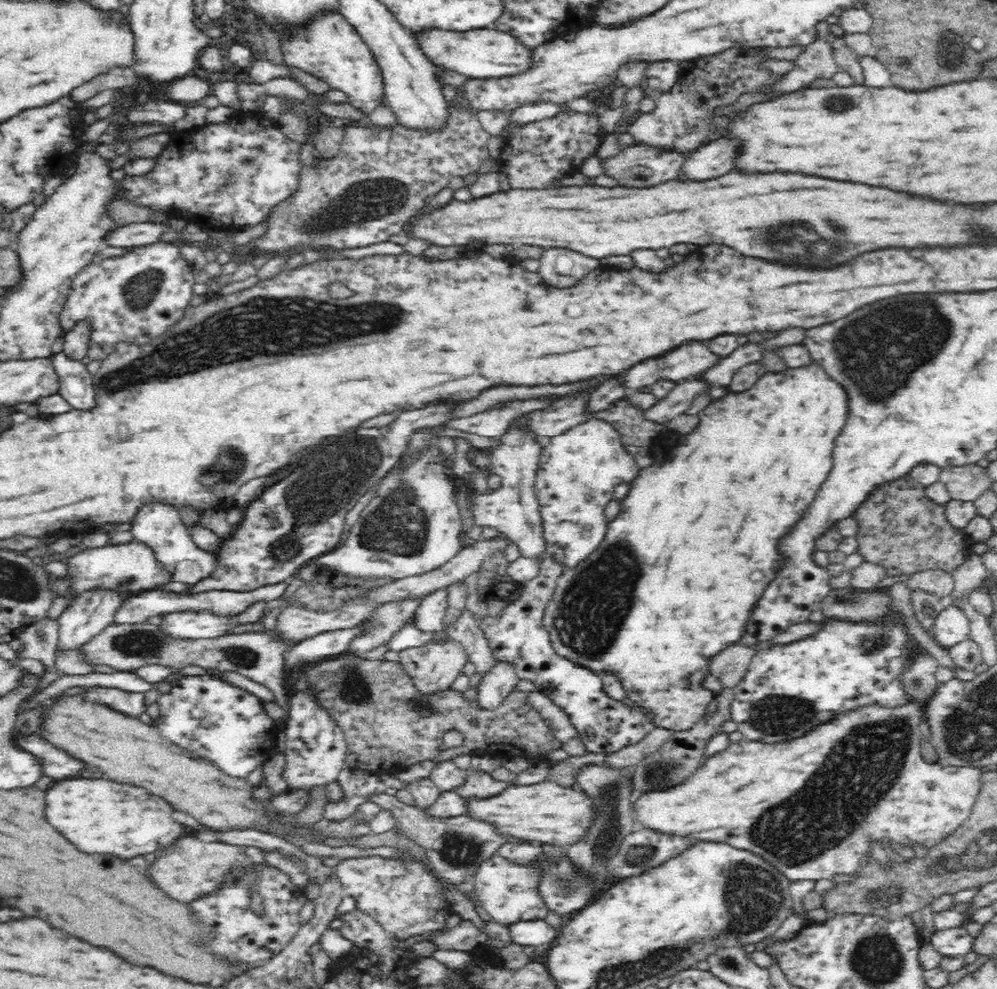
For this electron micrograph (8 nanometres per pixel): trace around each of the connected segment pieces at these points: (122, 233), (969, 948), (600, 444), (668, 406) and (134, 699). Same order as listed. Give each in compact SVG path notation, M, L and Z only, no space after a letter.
M135 222L122 224L108 234L109 247L139 247L158 242L170 230L170 224L164 222Z
M964 927L936 930L929 944L945 957L964 957L974 951L974 937Z
M590 420L553 436L544 447L536 474L536 492L543 506L543 538L546 556L565 570L576 569L598 551L609 534L606 504L614 500L614 488L640 474L634 455L628 452L616 429L603 420Z
M702 378L680 382L670 394L646 410L646 417L667 424L676 416L684 414L698 396L708 394L712 388L718 388L718 385L712 385L710 381Z
M92 685L91 687L84 687L79 696L85 702L111 708L111 710L130 718L137 719L138 716L146 714L146 710L148 710L145 692L126 692L119 688Z

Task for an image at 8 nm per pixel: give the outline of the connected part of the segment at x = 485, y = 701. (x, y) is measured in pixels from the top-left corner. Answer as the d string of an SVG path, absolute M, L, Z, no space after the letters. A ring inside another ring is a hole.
M497 662L478 684L477 698L480 705L493 709L501 704L504 697L520 682L514 662Z

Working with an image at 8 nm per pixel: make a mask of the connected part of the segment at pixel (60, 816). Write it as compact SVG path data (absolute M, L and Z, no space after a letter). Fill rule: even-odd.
M62 780L48 790L48 822L56 824L84 852L108 852L122 858L144 856L174 844L186 834L186 826L172 818L174 808L160 796L116 780Z

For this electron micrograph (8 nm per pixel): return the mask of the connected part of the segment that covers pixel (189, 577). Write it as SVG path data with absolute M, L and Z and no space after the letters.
M158 501L147 502L137 508L133 518L134 520L129 524L132 525L130 532L134 539L148 544L155 550L157 558L172 573L172 581L181 582L190 588L192 584L206 578L216 569L219 562L216 554L202 551L196 547L188 535L188 527L181 521L178 506Z

